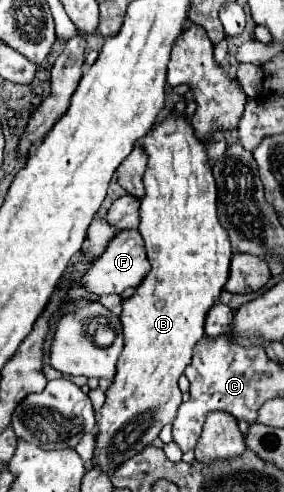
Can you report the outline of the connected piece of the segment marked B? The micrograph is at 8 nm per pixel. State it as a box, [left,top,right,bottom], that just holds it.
[93,112,233,476]

